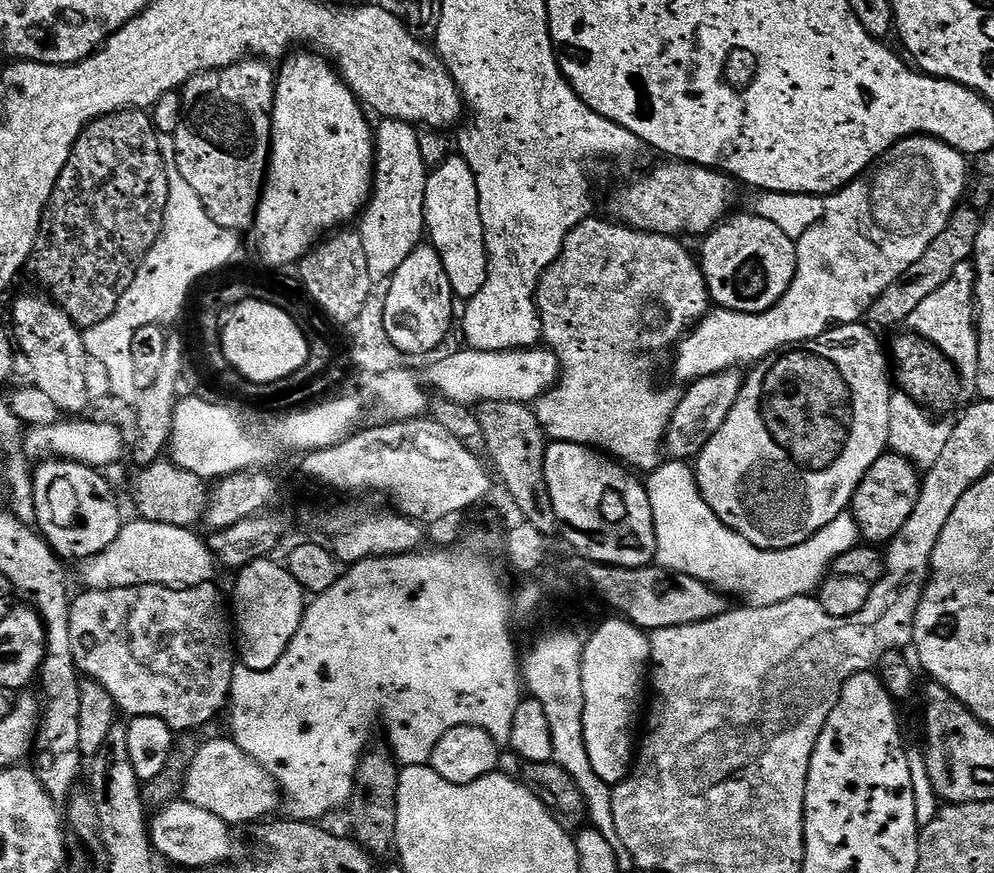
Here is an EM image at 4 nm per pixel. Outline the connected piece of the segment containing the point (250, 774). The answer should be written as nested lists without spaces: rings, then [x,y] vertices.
[[[205,739],[201,743],[198,754],[186,774],[182,796],[189,804],[198,806],[198,810],[210,810],[210,814],[222,818],[226,825],[252,826],[273,815],[271,812],[281,803],[282,792],[276,779],[261,764],[254,762],[250,754],[243,752],[235,739],[227,739]]]

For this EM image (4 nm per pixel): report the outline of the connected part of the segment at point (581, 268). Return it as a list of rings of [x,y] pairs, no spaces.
[[[589,218],[578,222],[578,226],[574,226],[574,230],[570,230],[570,234],[566,234],[560,256],[541,274],[540,284],[536,288],[536,309],[540,315],[540,334],[547,351],[553,352],[559,358],[562,371],[559,381],[534,401],[534,411],[545,437],[549,441],[562,444],[586,444],[589,448],[597,449],[615,458],[619,463],[637,473],[647,474],[660,467],[662,463],[664,432],[668,429],[668,423],[678,406],[682,392],[679,387],[677,389],[656,389],[652,385],[652,376],[648,373],[648,360],[644,356],[652,356],[655,352],[664,352],[667,348],[675,349],[689,331],[708,315],[710,297],[699,263],[694,259],[693,253],[691,256],[680,245],[683,243],[677,237],[663,236],[657,232],[640,232],[637,228],[629,228],[620,222],[607,224],[604,220],[596,219]]]

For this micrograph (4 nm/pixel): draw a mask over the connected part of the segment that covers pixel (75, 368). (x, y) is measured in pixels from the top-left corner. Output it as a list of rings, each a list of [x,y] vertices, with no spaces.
[[[39,295],[20,296],[12,304],[15,347],[28,359],[31,383],[46,393],[61,414],[87,413],[84,411],[90,401],[86,394],[86,362],[90,357],[84,349],[83,331],[47,295]]]

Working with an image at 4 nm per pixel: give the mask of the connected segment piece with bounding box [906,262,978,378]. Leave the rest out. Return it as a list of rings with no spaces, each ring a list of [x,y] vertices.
[[[969,262],[954,269],[950,279],[930,298],[915,308],[906,325],[909,333],[928,340],[956,367],[961,378],[975,378],[978,374],[978,334],[976,333],[976,266]]]

